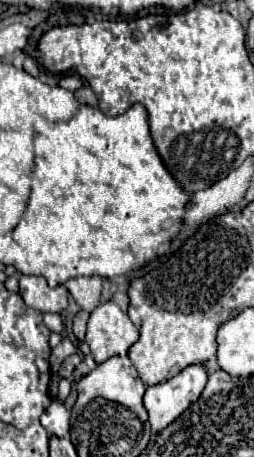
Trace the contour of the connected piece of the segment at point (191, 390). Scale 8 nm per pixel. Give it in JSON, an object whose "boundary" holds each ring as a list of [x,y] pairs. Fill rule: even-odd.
{"boundary":[[[195,363],[185,367],[173,379],[147,387],[143,403],[149,411],[151,429],[159,433],[169,423],[173,423],[193,401],[199,399],[201,391],[207,385],[207,379],[209,373],[205,365]]]}

